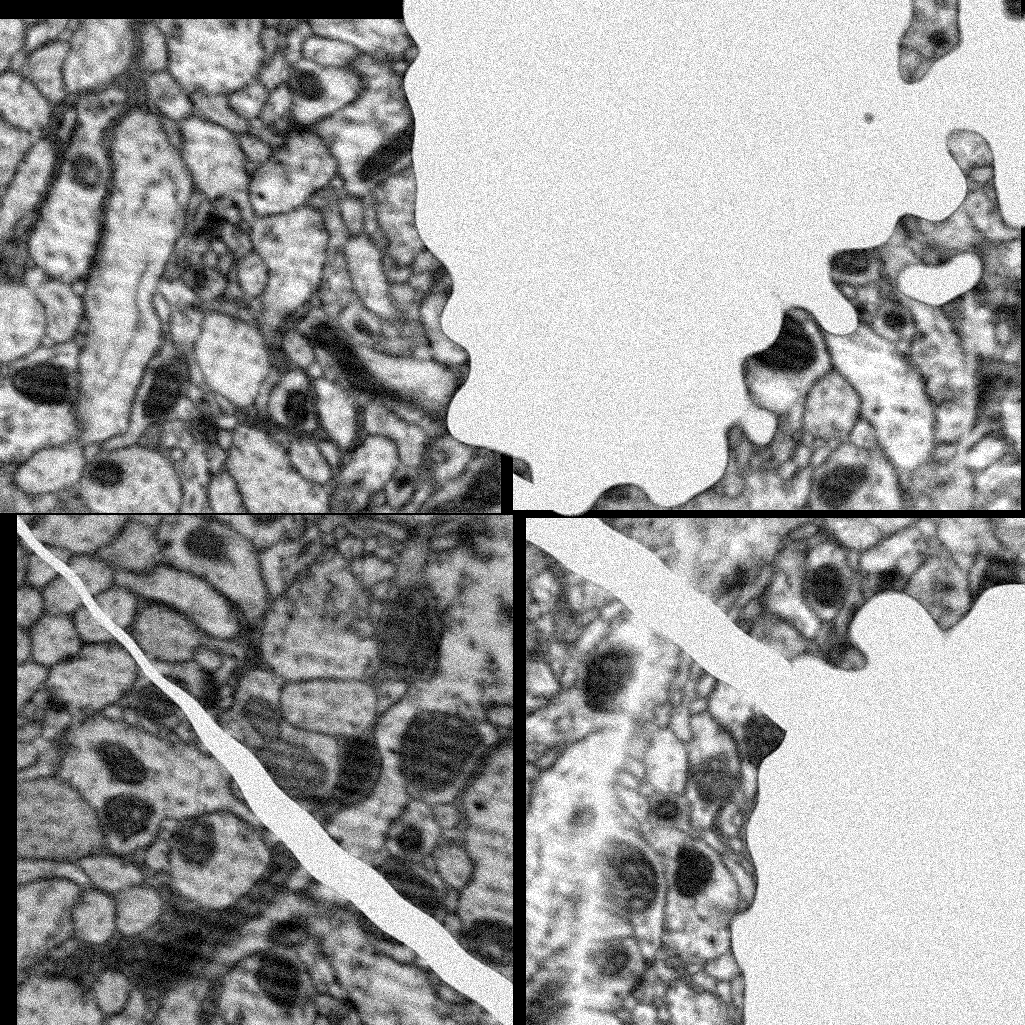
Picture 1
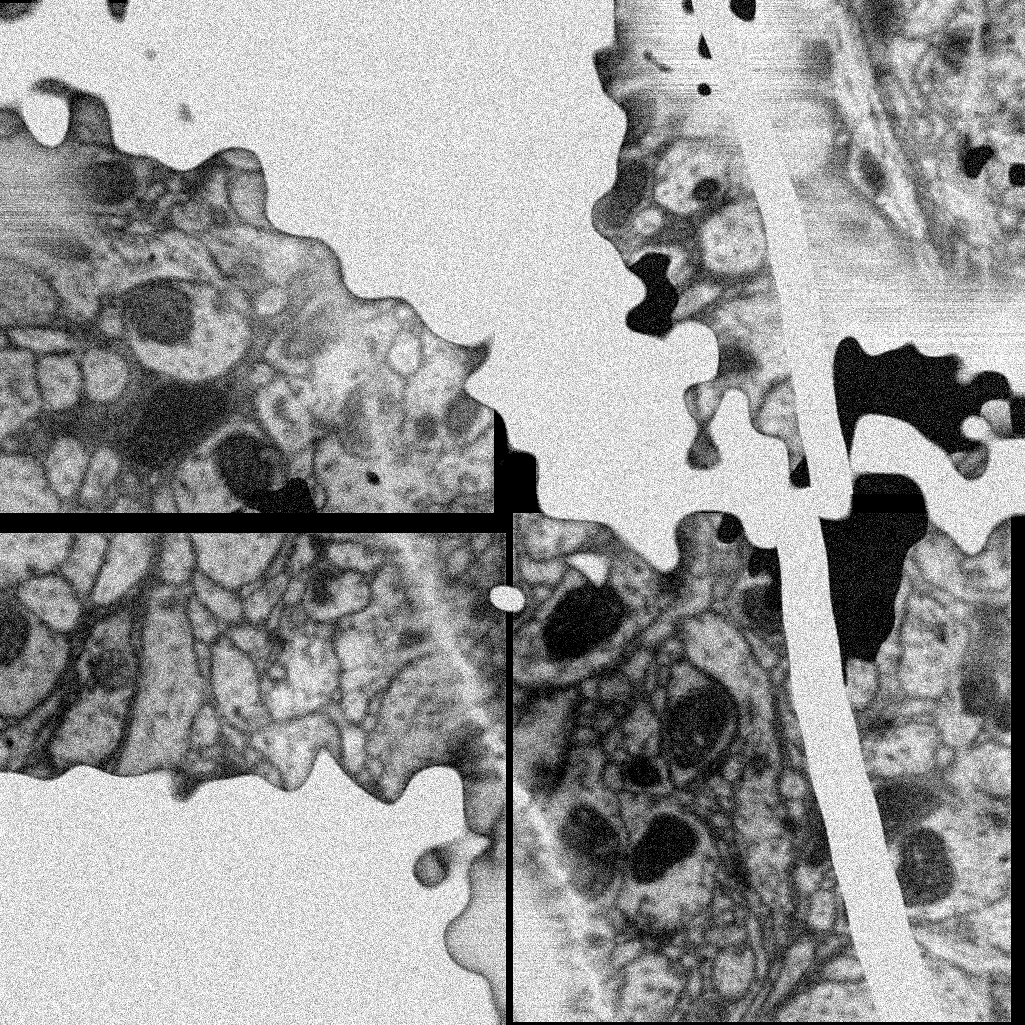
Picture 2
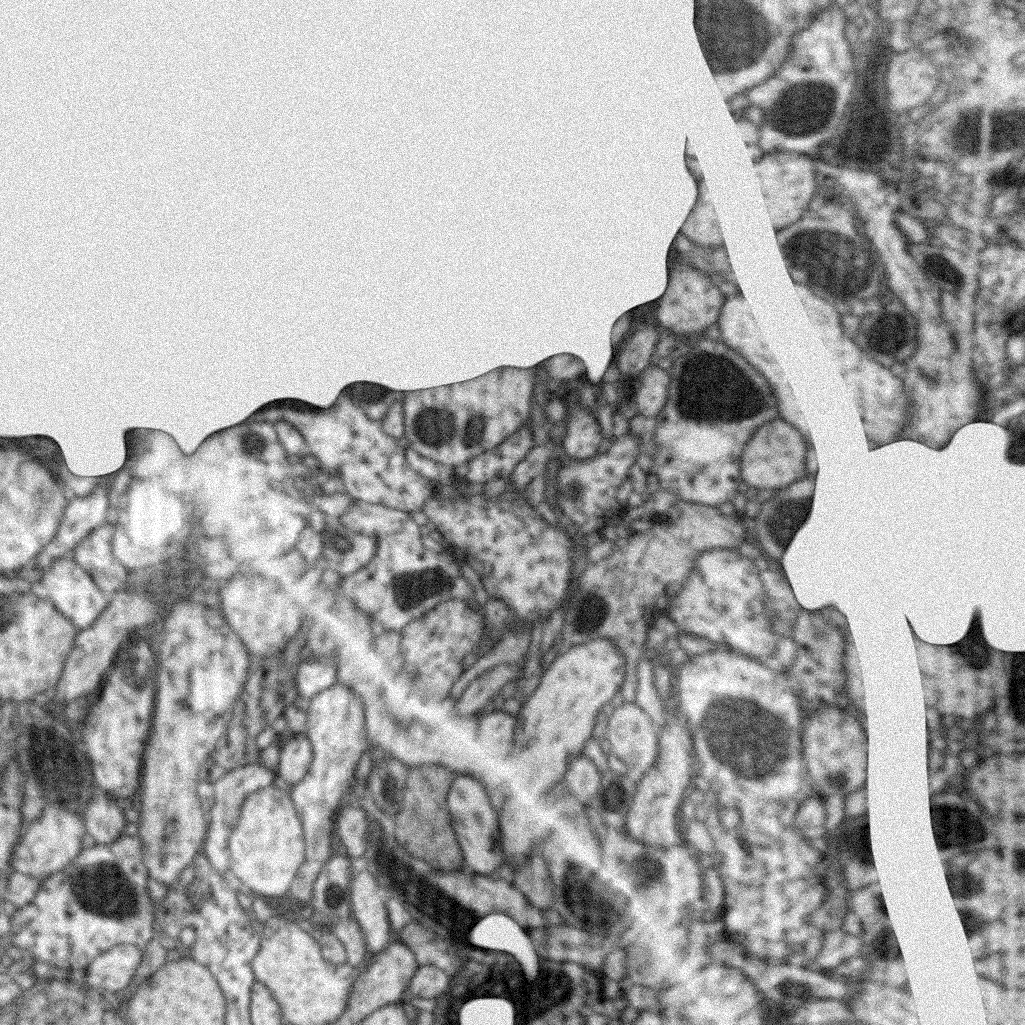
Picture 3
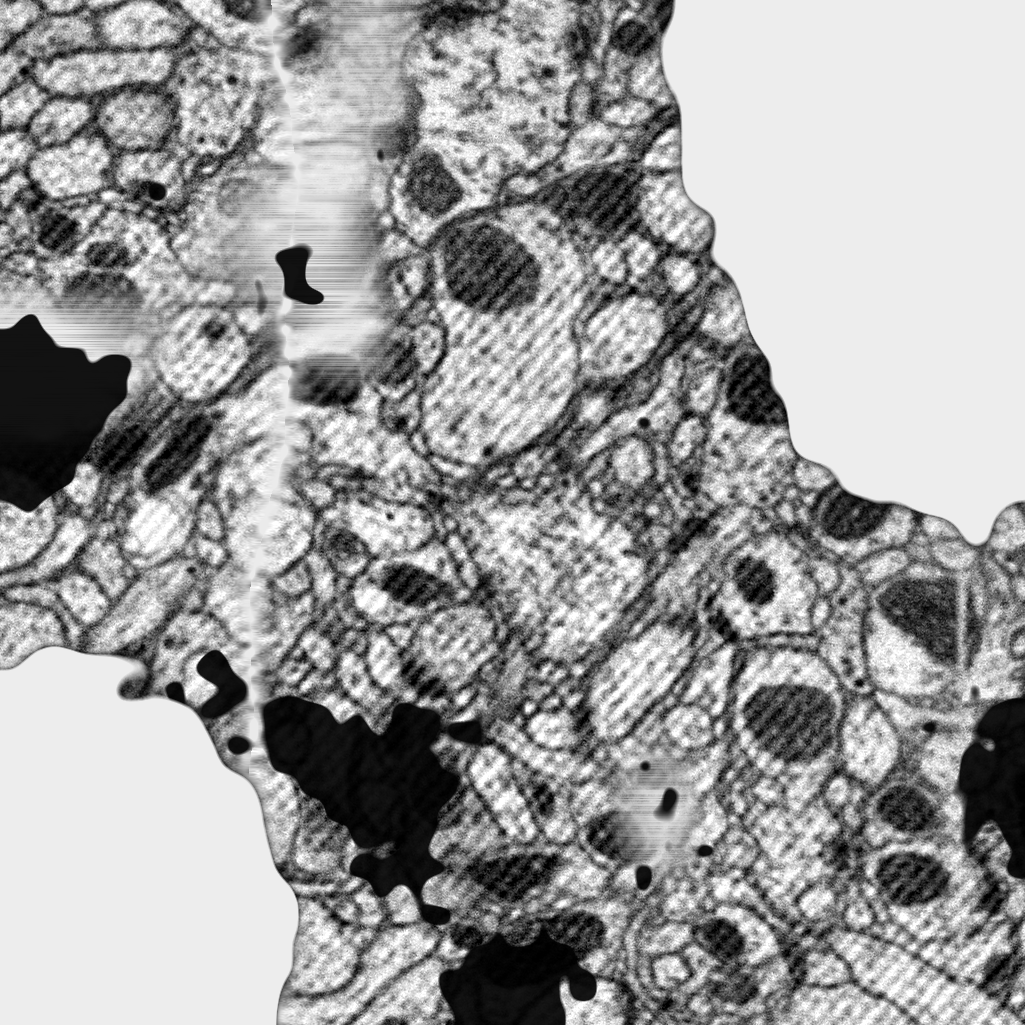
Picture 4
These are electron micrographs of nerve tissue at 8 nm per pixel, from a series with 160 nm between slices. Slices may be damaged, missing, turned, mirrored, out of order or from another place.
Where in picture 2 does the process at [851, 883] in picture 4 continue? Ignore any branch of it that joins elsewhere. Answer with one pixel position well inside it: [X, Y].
[821, 916]

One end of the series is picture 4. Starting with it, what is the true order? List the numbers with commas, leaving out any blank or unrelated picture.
4, 3, 1, 2

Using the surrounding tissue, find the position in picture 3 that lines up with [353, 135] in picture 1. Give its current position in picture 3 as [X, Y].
[387, 582]

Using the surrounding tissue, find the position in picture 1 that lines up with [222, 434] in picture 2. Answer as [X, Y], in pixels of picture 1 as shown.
[253, 949]

